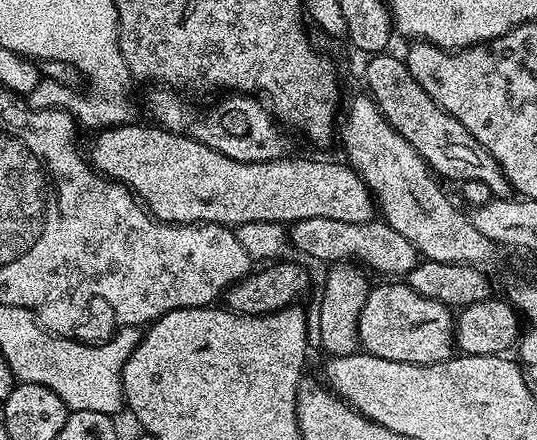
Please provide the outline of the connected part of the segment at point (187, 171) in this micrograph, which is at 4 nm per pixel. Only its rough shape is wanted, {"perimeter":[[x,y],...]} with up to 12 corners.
{"perimeter":[[140,121],[87,158],[160,223],[371,223],[348,162],[235,161]]}

